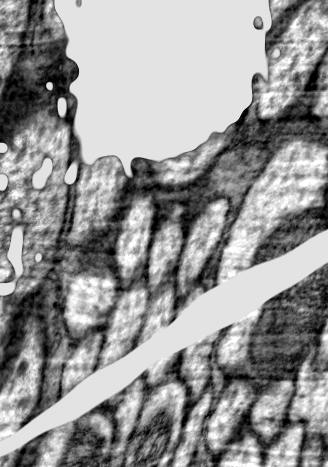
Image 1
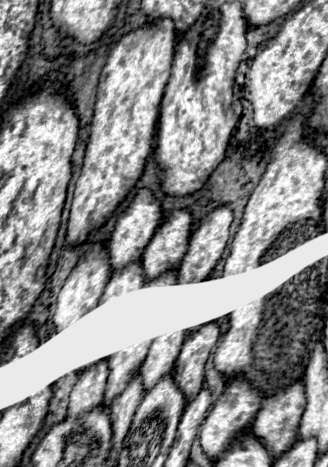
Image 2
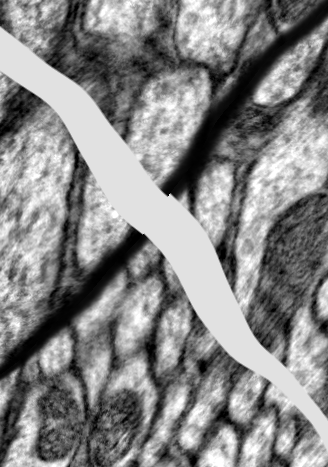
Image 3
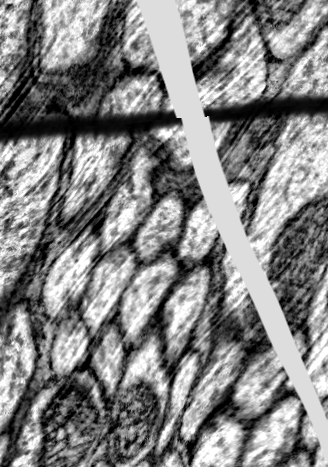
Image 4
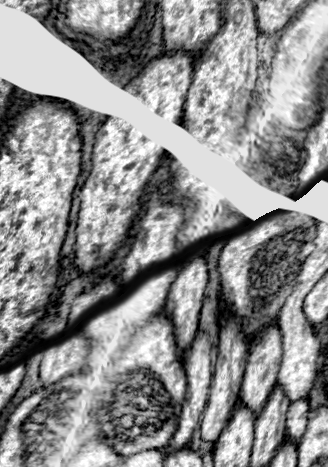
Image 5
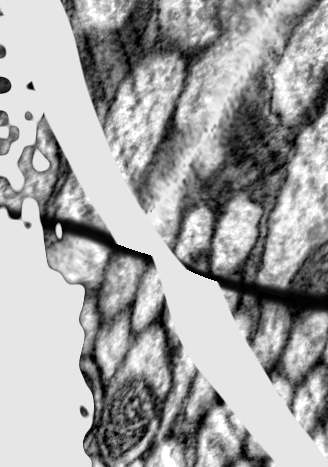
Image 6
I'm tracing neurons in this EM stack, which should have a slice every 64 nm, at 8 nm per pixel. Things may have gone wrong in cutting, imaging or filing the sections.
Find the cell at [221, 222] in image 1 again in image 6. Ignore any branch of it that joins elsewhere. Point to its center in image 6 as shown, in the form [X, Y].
[236, 228]

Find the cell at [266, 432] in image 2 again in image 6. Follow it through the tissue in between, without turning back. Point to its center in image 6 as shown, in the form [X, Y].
[306, 347]

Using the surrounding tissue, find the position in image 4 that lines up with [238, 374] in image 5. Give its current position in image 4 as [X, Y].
[230, 372]

